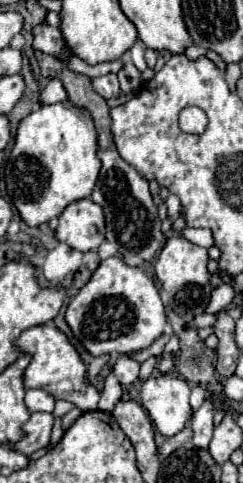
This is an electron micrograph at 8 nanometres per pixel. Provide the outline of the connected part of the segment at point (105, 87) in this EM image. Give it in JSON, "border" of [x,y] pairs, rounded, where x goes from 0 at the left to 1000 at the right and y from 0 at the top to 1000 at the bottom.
{"border":[[[432,153],[432,157],[399,157],[374,166],[383,174],[383,186],[424,199],[424,203],[465,203],[481,199],[498,186],[490,186],[490,166],[481,166],[481,153]]]}

